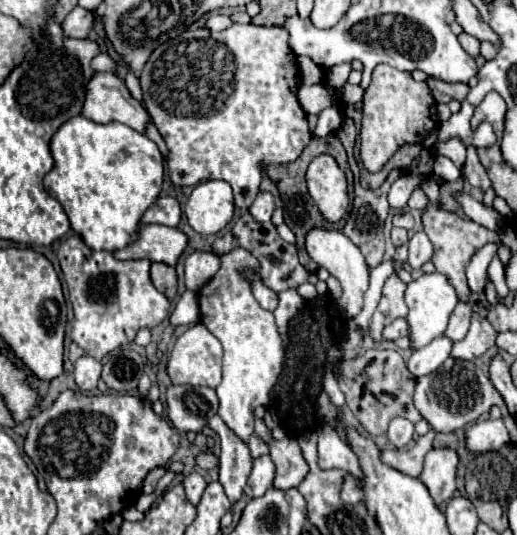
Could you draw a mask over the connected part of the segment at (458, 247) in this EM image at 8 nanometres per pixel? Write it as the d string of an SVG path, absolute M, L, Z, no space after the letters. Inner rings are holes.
M429 179L425 181L421 189L426 192L426 196L430 198L430 206L428 210L424 212L424 230L434 246L434 256L432 256L432 262L436 266L436 270L440 274L444 274L448 278L448 282L454 286L458 298L462 302L468 302L470 298L470 288L466 284L466 266L470 262L470 258L488 242L498 242L498 232L492 232L492 230L486 230L484 226L478 226L476 222L470 222L470 220L462 220L458 218L456 214L452 212L446 212L442 208L436 208L436 200L438 200L438 184Z

